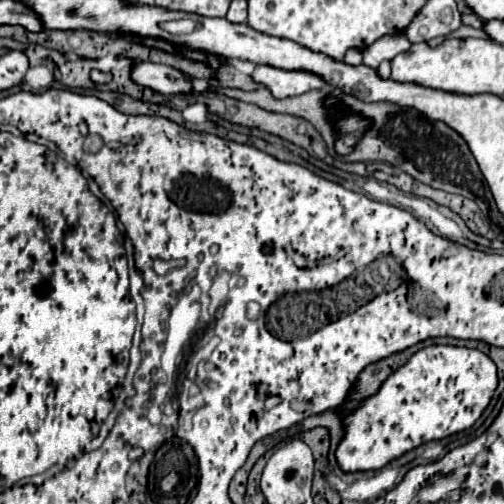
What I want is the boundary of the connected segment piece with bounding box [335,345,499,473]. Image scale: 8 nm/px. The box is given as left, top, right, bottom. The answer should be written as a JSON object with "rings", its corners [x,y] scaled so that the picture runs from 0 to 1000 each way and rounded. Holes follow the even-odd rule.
{"rings":[[[855,685],[780,736],[756,772],[681,827],[685,867],[665,907],[685,938],[748,935],[847,875],[931,851],[966,812],[990,764],[982,720],[950,692]],[[911,772],[915,780],[899,780]]]}

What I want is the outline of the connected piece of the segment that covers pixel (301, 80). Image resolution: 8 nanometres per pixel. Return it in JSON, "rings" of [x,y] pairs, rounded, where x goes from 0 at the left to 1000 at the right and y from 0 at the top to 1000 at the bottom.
{"rings":[[[510,129],[498,145],[506,165],[526,169],[546,196],[565,196],[581,188],[597,188],[605,181],[637,177],[645,161],[609,141],[558,141],[534,129]]]}

